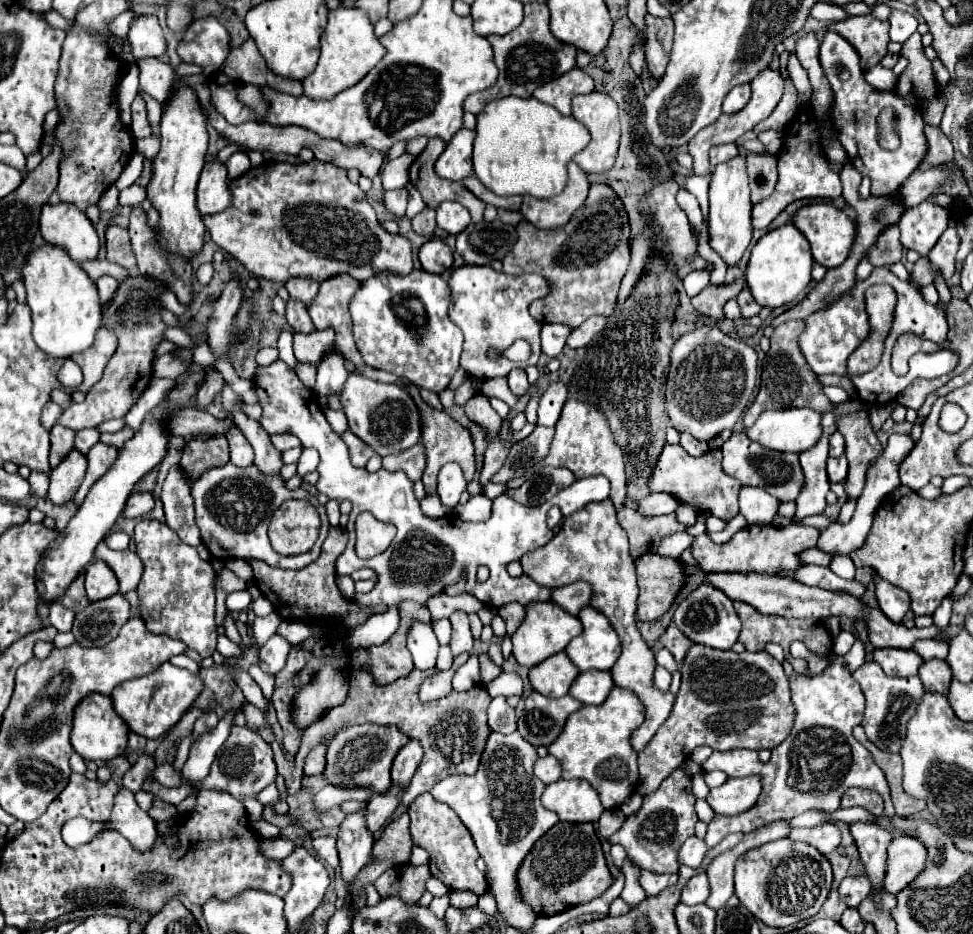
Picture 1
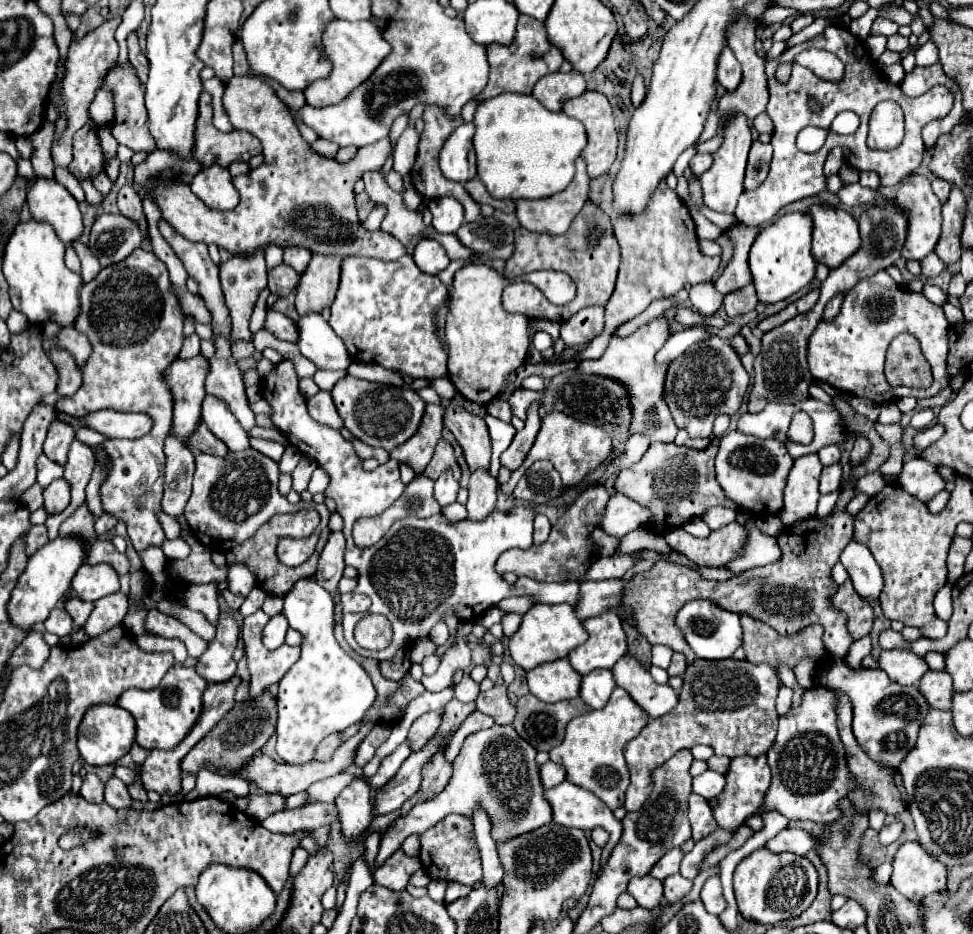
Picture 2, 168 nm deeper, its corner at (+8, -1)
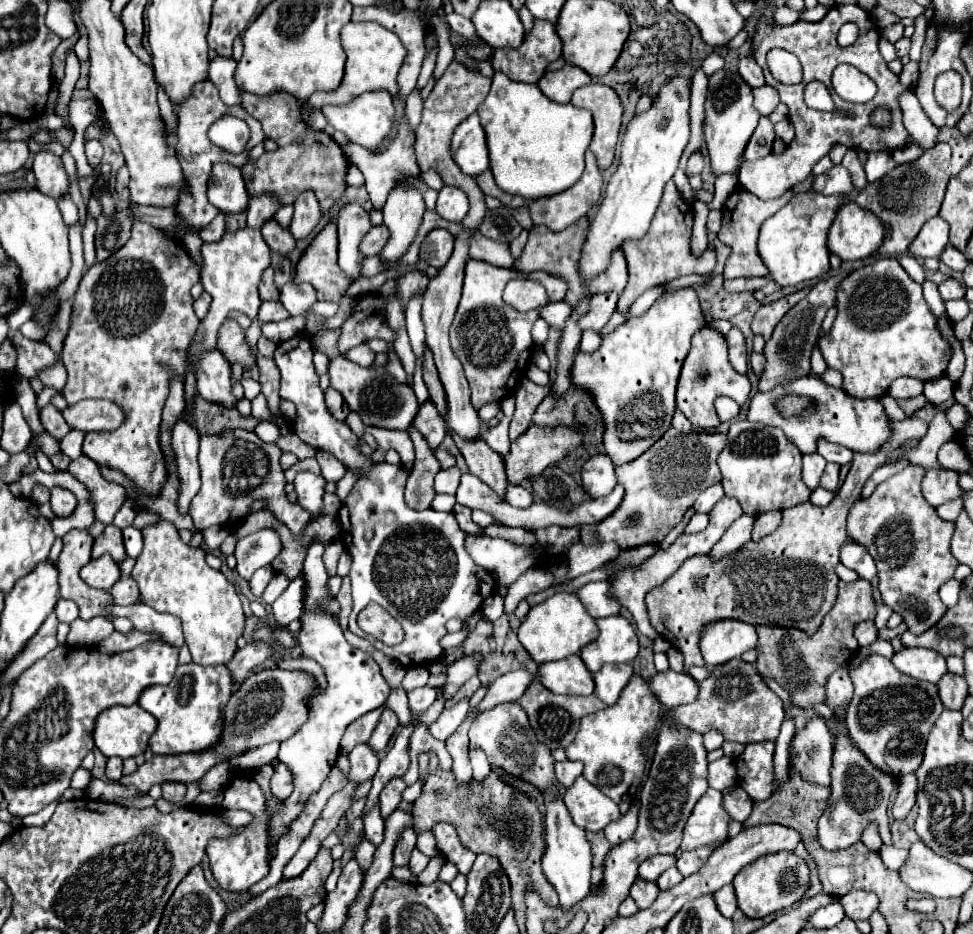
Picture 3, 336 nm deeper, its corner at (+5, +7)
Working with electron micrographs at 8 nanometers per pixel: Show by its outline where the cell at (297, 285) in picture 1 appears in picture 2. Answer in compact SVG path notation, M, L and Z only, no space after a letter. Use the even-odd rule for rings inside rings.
M285 247L285 255L283 261L287 265L293 265L293 269L297 269L297 273L301 275L305 271L305 267L311 261L311 253L305 247Z

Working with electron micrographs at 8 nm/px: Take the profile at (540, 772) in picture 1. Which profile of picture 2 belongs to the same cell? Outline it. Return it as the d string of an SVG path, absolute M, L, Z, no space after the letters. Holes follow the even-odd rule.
M553 761L541 765L541 783L543 783L545 789L555 787L555 785L559 785L561 781L565 781L565 767L563 767L563 765L553 763Z

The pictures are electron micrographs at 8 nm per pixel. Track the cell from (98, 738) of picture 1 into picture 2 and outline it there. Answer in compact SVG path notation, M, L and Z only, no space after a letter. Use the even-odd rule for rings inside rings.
M99 705L85 713L79 729L79 753L89 765L113 765L117 759L129 753L135 741L135 719L119 705Z

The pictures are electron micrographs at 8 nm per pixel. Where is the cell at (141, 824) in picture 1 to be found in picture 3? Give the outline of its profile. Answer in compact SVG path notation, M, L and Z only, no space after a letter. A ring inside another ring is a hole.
M120 757L108 759L106 777L108 777L108 779L114 779L114 781L120 781L120 779L122 779L122 759L120 759Z

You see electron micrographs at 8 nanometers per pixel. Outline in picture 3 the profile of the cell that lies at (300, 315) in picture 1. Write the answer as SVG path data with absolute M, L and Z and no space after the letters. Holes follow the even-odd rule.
M272 219L264 225L264 231L262 231L262 237L264 241L268 243L268 247L280 255L288 255L292 249L296 249L296 241L294 237L290 235L288 229L280 229Z

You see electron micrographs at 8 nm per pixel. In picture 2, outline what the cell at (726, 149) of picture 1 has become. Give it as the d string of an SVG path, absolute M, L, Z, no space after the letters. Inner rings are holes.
M695 155L693 159L691 159L691 163L689 163L689 167L691 167L691 171L693 171L693 175L701 175L705 169L709 169L709 165L713 163L713 159L711 159L711 155Z

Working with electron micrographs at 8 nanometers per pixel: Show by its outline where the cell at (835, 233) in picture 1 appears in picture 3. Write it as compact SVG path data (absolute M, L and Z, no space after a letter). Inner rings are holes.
M844 203L828 229L828 249L842 261L866 259L884 239L882 223L856 203Z

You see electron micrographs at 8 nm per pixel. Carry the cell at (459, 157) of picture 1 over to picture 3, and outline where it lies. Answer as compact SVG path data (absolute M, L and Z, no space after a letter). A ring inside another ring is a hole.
M476 113L462 121L452 137L452 159L466 175L480 175L488 169L486 135Z

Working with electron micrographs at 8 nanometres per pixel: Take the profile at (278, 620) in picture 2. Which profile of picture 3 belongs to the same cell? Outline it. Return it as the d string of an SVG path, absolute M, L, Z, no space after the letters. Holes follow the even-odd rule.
M296 577L294 581L290 581L288 589L272 603L276 623L288 625L290 621L298 619L302 611L302 599L304 599L304 581L302 577Z

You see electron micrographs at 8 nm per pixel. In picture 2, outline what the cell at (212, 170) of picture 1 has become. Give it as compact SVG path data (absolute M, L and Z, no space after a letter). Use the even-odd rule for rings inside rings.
M219 165L199 171L191 181L191 189L209 209L231 211L239 203L239 193L231 183L229 171Z

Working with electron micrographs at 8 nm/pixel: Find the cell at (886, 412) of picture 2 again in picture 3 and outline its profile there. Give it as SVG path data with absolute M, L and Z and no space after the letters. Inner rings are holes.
M920 395L920 397L910 399L910 401L898 401L898 405L900 405L900 409L906 413L906 417L912 417L918 409L922 409L922 407L926 405L926 397Z

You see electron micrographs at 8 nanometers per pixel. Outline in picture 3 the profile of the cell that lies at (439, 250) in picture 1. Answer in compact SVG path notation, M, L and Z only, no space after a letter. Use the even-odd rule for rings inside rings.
M432 229L420 245L420 259L440 269L450 259L452 247L454 247L454 237L446 229Z

